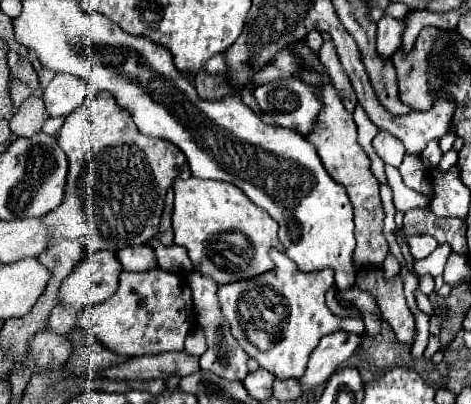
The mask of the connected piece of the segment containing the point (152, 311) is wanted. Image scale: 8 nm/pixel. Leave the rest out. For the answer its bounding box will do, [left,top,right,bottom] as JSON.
[77,267,195,357]

